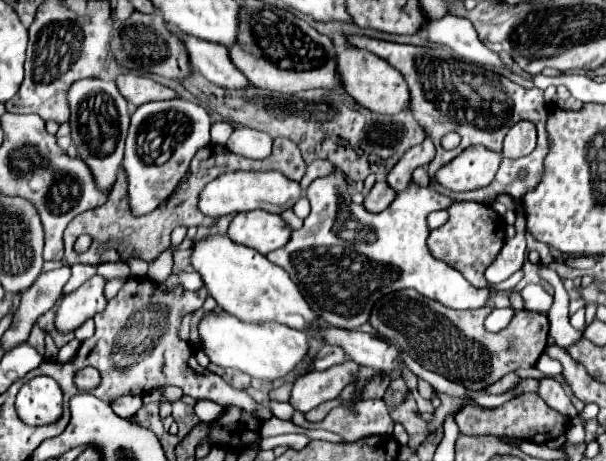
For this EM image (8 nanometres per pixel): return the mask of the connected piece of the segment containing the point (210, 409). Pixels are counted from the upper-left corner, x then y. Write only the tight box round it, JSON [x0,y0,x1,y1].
[195,400,225,422]

